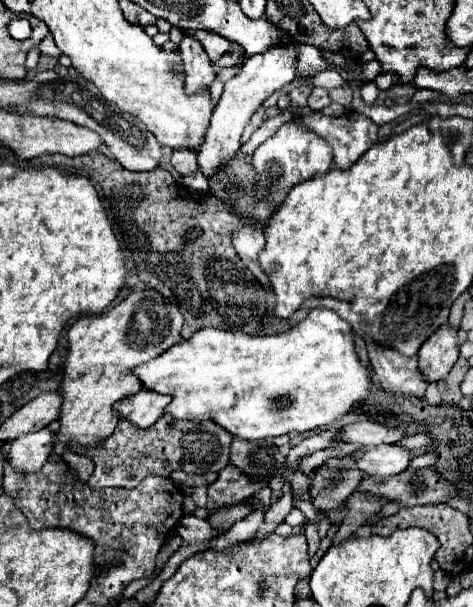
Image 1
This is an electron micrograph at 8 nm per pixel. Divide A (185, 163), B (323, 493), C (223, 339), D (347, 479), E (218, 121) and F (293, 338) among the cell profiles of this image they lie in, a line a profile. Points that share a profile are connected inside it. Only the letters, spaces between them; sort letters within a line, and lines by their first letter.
A
B D
C F
E

